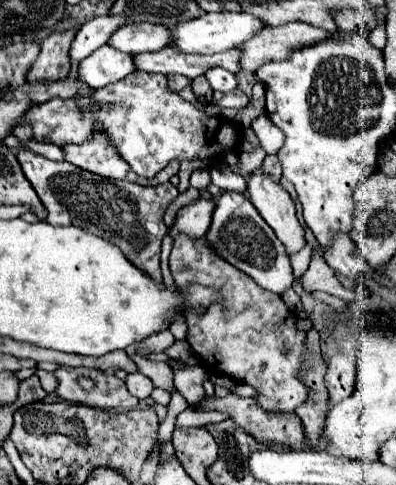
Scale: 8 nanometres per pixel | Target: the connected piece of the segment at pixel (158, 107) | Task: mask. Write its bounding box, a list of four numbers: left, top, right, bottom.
[16,71,236,177]

